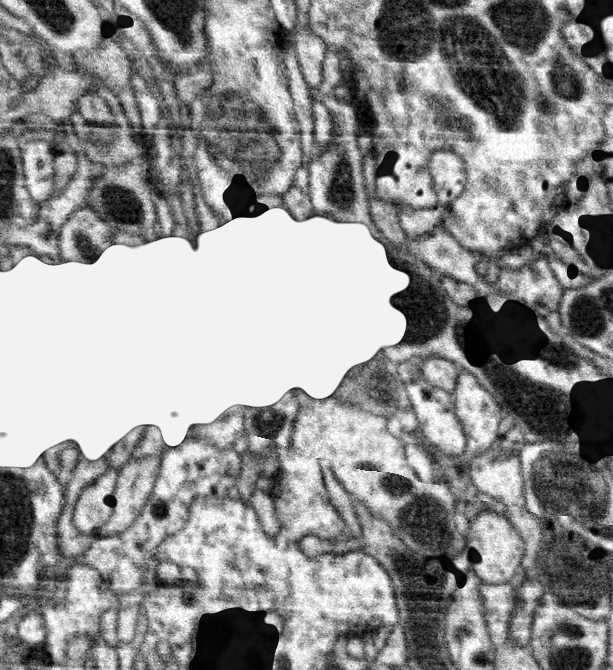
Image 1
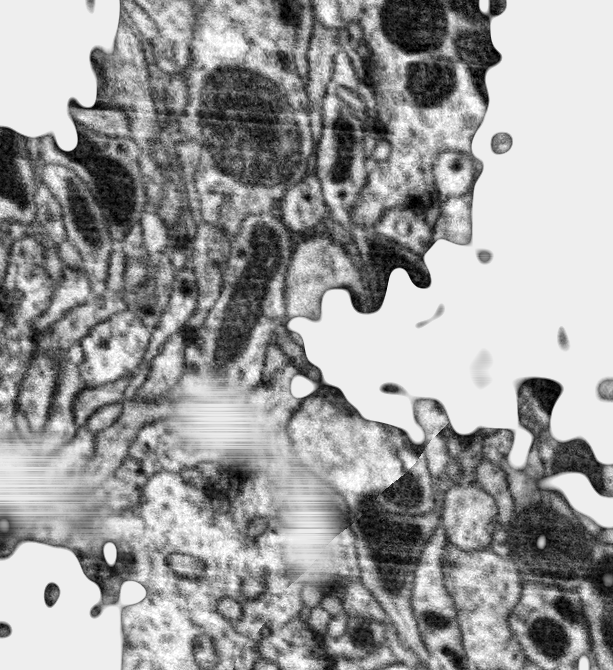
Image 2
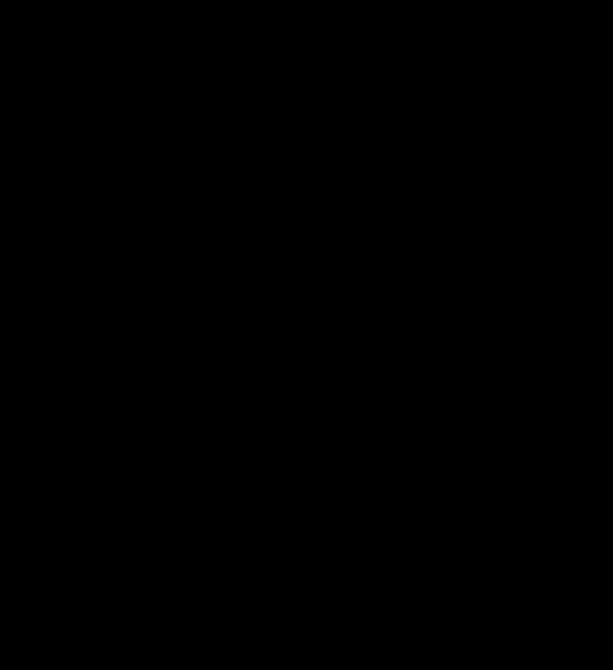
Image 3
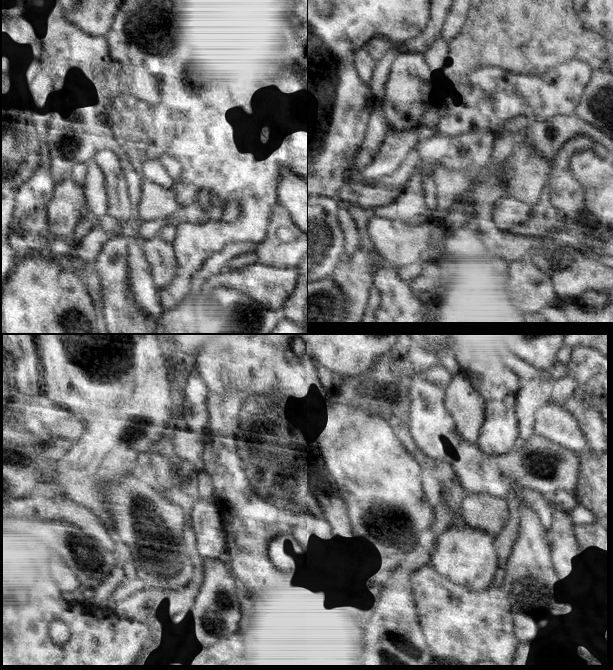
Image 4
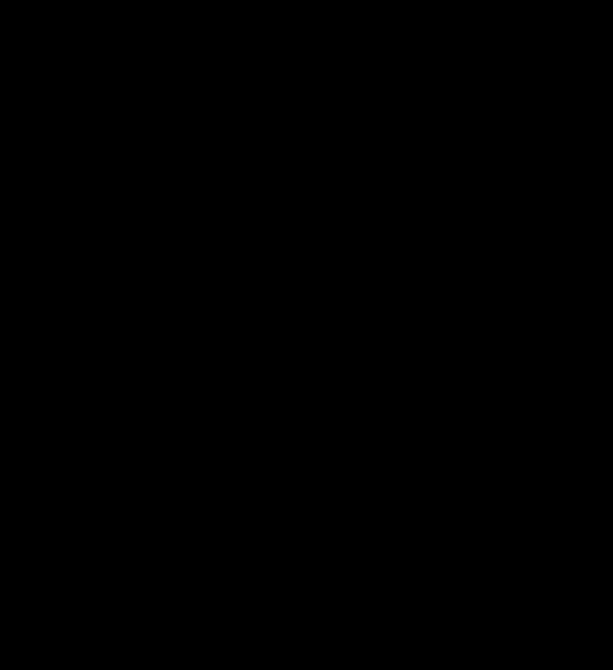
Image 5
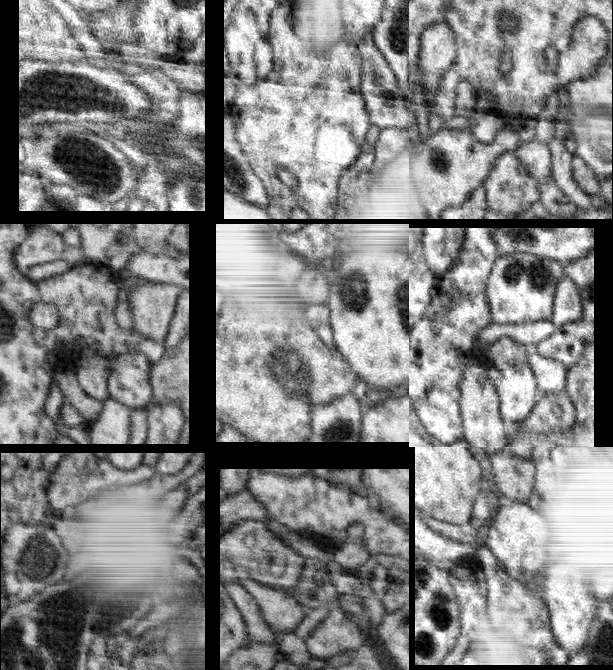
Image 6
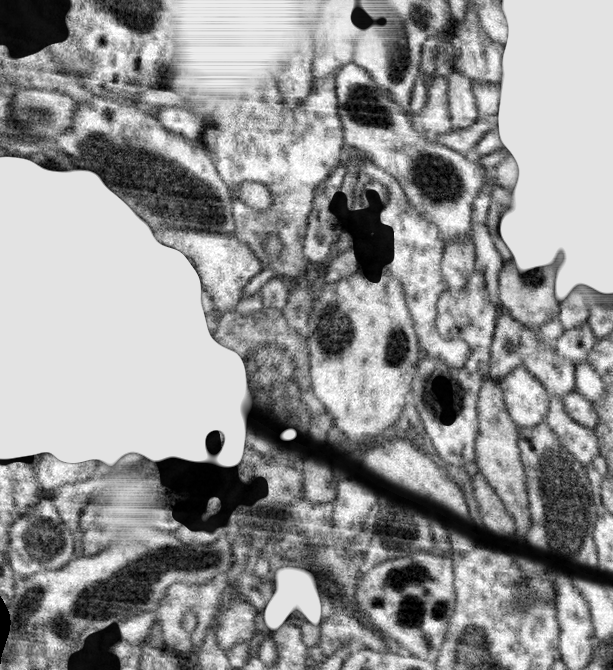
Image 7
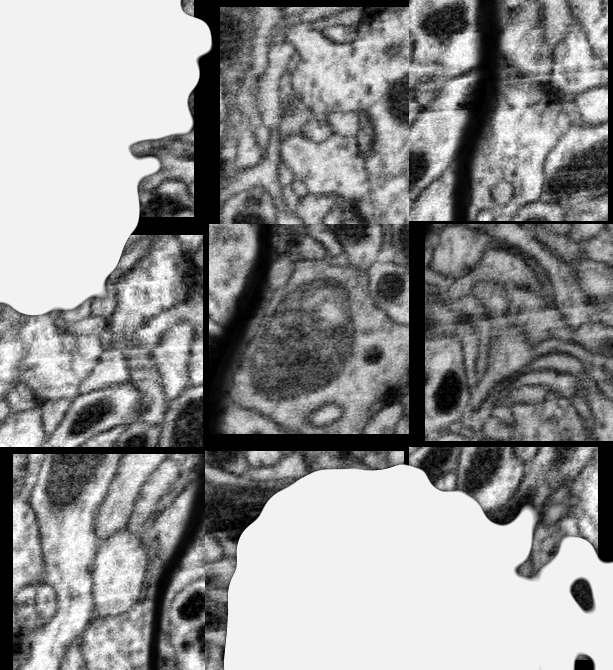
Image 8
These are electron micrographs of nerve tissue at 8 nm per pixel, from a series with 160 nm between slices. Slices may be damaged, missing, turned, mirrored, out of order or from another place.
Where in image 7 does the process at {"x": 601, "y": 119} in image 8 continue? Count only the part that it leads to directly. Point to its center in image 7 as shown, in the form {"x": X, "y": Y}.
{"x": 182, "y": 121}

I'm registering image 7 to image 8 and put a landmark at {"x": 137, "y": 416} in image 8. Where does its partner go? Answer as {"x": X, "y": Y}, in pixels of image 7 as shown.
{"x": 494, "y": 184}

